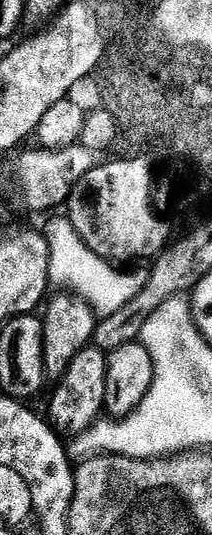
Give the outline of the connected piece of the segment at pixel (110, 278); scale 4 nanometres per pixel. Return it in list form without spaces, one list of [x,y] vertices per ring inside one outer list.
[[[59,215],[48,216],[39,231],[48,241],[49,261],[48,277],[49,284],[57,291],[71,294],[80,298],[91,307],[94,314],[99,319],[105,317],[118,316],[123,306],[126,306],[131,299],[138,296],[141,290],[145,288],[148,281],[146,272],[131,275],[121,273],[120,268],[114,267],[108,260],[101,258],[86,247],[77,233],[73,229],[66,216]]]

